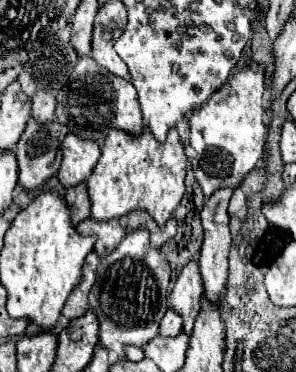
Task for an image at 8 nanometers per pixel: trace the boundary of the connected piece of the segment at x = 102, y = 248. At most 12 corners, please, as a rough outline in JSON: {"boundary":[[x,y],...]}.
{"boundary":[[84,219],[76,227],[96,235],[94,251],[102,257],[116,249],[126,229],[118,219]]}

